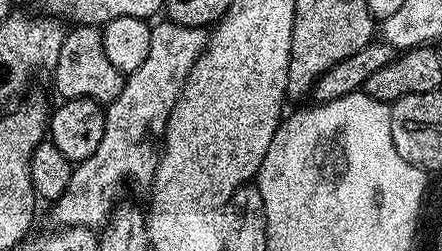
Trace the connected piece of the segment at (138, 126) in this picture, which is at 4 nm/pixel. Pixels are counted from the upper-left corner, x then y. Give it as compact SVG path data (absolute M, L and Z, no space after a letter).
M168 20L161 21L153 26L147 60L143 60L143 64L139 64L135 72L127 75L123 92L119 92L115 101L108 103L103 140L99 140L99 148L95 148L95 152L87 160L74 165L67 192L56 199L55 206L62 223L100 227L102 222L97 219L97 214L89 210L89 198L93 198L93 190L97 190L97 186L117 186L122 180L129 178L125 170L155 169L155 151L165 137L167 120L179 100L181 85L187 80L195 60L205 50L207 41L204 29L180 26Z

